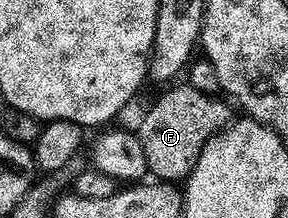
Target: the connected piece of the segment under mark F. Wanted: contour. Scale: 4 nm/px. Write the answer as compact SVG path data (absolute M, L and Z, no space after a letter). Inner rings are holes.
M189 86L171 88L164 90L169 92L162 93L149 106L148 113L141 118L138 127L142 150L146 150L148 171L160 182L180 182L187 178L206 142L219 136L234 119L234 113L228 109L229 101L219 100L219 95Z

